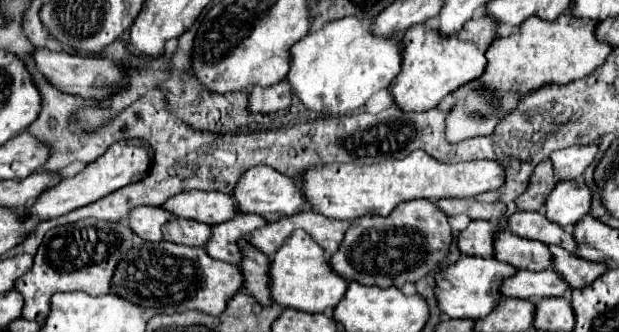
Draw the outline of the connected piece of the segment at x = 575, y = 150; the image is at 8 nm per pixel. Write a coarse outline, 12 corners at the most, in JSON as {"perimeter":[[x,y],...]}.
{"perimeter":[[597,145],[551,153],[559,181],[577,179],[593,161]]}

